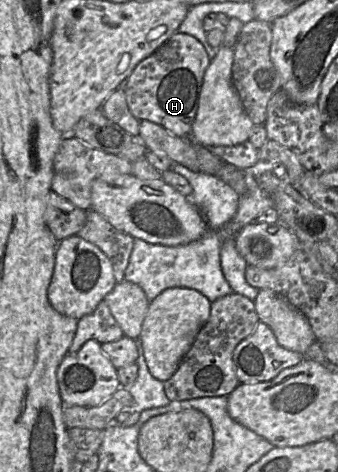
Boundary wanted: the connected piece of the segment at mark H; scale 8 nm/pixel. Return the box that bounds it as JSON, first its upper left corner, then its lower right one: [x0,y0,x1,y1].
[124,33,211,136]

